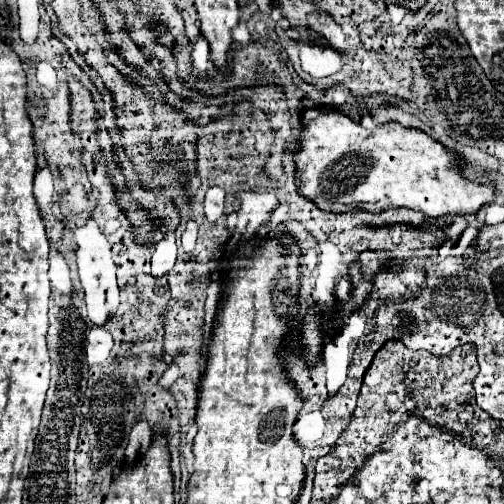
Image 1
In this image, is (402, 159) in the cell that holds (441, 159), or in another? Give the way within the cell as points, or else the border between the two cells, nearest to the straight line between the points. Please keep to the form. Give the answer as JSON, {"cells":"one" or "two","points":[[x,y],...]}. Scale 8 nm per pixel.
{"cells":"one","points":[[422,160]]}

